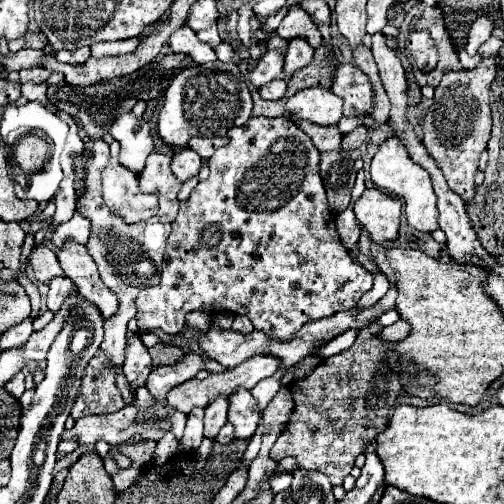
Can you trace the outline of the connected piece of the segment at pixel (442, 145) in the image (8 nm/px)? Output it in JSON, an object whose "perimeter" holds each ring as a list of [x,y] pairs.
{"perimeter":[[[494,54],[494,56],[484,56],[474,70],[446,72],[442,76],[442,82],[436,88],[434,102],[428,108],[428,114],[424,116],[424,124],[422,124],[424,128],[422,142],[428,154],[436,160],[450,190],[456,192],[464,202],[470,202],[476,194],[474,176],[478,170],[478,160],[490,140],[492,114],[488,106],[488,92],[496,76],[498,64],[500,64],[500,56]]]}

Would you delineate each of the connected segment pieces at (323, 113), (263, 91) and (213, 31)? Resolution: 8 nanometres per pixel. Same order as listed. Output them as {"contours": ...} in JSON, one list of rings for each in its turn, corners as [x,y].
{"contours":[[[[306,88],[286,102],[286,116],[304,118],[320,126],[334,126],[342,118],[342,100],[330,88]]],[[[274,80],[272,84],[266,84],[264,88],[260,88],[258,92],[266,100],[282,100],[284,94],[286,94],[286,82],[284,80]]],[[[210,26],[208,30],[202,30],[202,32],[198,34],[198,38],[200,38],[202,42],[210,44],[212,48],[220,44],[220,34],[218,34],[218,28],[216,28],[216,26]]]]}

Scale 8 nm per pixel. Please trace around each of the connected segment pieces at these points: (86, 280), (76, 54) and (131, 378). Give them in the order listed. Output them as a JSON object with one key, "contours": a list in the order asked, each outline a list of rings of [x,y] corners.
{"contours":[[[[68,240],[58,250],[58,260],[60,260],[64,274],[78,286],[80,294],[102,312],[104,318],[116,314],[118,300],[108,288],[104,288],[104,284],[98,276],[96,262],[88,254],[86,246]]],[[[76,48],[76,50],[60,50],[56,54],[58,62],[66,64],[84,64],[90,58],[90,48]]],[[[128,332],[126,360],[122,364],[122,372],[126,376],[126,382],[130,384],[130,392],[136,392],[138,386],[144,386],[148,374],[152,372],[152,358],[148,354],[148,348],[134,332]]]]}

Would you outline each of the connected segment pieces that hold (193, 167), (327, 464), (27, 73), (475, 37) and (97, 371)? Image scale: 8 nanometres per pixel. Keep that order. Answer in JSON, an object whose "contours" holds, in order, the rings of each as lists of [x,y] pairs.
{"contours":[[[[184,148],[184,150],[180,150],[178,154],[174,154],[174,156],[172,156],[172,164],[170,164],[172,172],[174,172],[176,178],[182,180],[182,182],[188,180],[190,176],[198,174],[200,166],[202,166],[200,156],[196,156],[196,152],[192,152],[190,148]]],[[[378,322],[370,324],[348,350],[324,358],[296,386],[290,386],[294,410],[270,450],[272,460],[280,462],[292,456],[304,470],[318,470],[328,476],[332,486],[342,486],[354,468],[354,460],[388,426],[396,398],[402,394],[400,366],[394,352],[396,342],[382,340],[382,328]]],[[[34,66],[34,68],[28,68],[28,70],[20,70],[20,80],[40,84],[40,82],[46,82],[50,74],[52,74],[52,70],[44,68],[44,66]]],[[[480,16],[474,20],[474,24],[468,32],[468,40],[466,40],[466,52],[470,56],[474,56],[478,52],[478,48],[490,38],[492,28],[494,28],[494,24],[492,24],[490,16]]],[[[98,350],[90,360],[78,400],[72,406],[72,418],[80,420],[92,414],[112,414],[124,406],[120,390],[116,388],[116,370],[110,358]]]]}

